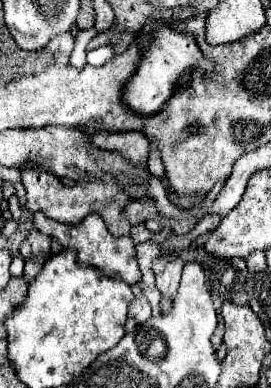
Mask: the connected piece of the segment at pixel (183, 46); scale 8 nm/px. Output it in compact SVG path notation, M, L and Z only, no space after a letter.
M159 28L157 32L153 32L151 44L141 54L141 60L137 64L135 74L127 80L121 100L133 112L137 112L141 116L153 116L173 96L175 84L179 82L179 78L185 72L191 72L195 68L201 68L205 74L213 74L213 70L215 70L215 64L211 60L205 60L203 52L199 50L195 36L175 32L171 28Z

